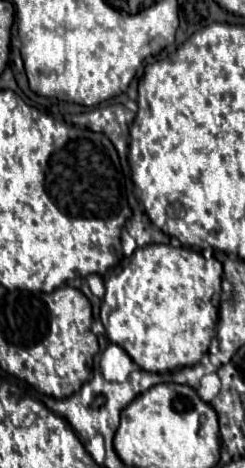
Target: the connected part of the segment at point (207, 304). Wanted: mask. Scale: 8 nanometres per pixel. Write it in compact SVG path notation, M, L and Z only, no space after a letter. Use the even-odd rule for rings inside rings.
M149 244L143 246L143 248L137 248L131 256L131 260L125 264L125 266L119 266L115 268L107 280L105 280L105 296L102 300L100 309L100 320L105 327L105 334L107 338L113 342L113 344L119 344L131 358L137 366L141 366L143 370L147 372L167 372L167 370L175 370L175 368L181 368L181 366L195 366L201 356L209 350L209 344L211 344L211 338L215 336L215 330L213 330L213 324L217 322L217 304L219 304L219 296L221 296L221 276L223 276L223 266L219 260L205 260L199 252L195 250L189 250L189 248L175 248L170 244Z

